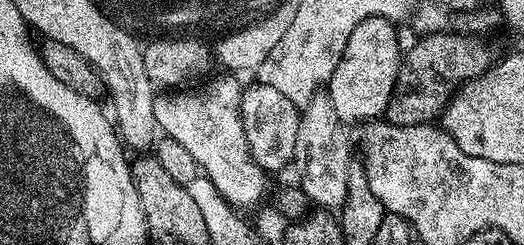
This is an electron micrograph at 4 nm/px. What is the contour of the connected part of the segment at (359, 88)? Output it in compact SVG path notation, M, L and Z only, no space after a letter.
M382 17L364 19L355 27L346 50L333 65L328 95L344 123L362 124L379 119L389 104L402 59L402 47L395 28L391 21Z

